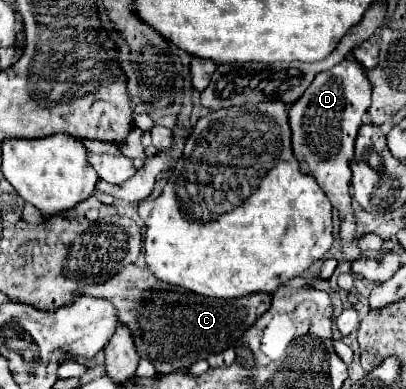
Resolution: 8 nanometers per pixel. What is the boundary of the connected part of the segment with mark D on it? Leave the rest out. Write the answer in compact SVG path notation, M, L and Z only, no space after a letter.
M345 60L327 72L317 74L305 94L289 108L289 124L293 130L293 152L301 164L301 172L315 176L325 190L331 204L339 210L339 238L343 246L355 244L357 220L351 208L349 162L353 160L353 146L363 124L363 114L371 106L371 86L361 62Z

